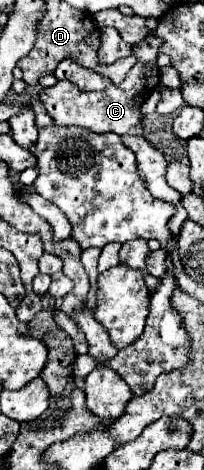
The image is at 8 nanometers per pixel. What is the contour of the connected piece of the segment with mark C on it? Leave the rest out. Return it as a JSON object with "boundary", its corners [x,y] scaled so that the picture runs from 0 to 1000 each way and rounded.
{"boundary":[[[725,77],[716,89],[686,89],[657,98],[657,119],[667,119],[667,136],[657,145],[627,153],[618,170],[588,183],[539,183],[510,196],[402,196],[373,179],[333,174],[333,170],[294,170],[275,183],[255,187],[216,187],[196,196],[196,217],[216,221],[225,238],[255,247],[275,268],[402,268],[431,272],[451,281],[510,285],[510,281],[559,281],[588,289],[706,289],[696,264],[686,264],[686,226],[706,217],[716,191],[735,196],[745,183],[765,183],[784,174],[775,162],[775,136],[765,136],[765,119],[775,119],[775,102],[784,102],[784,81],[765,77]]]}

